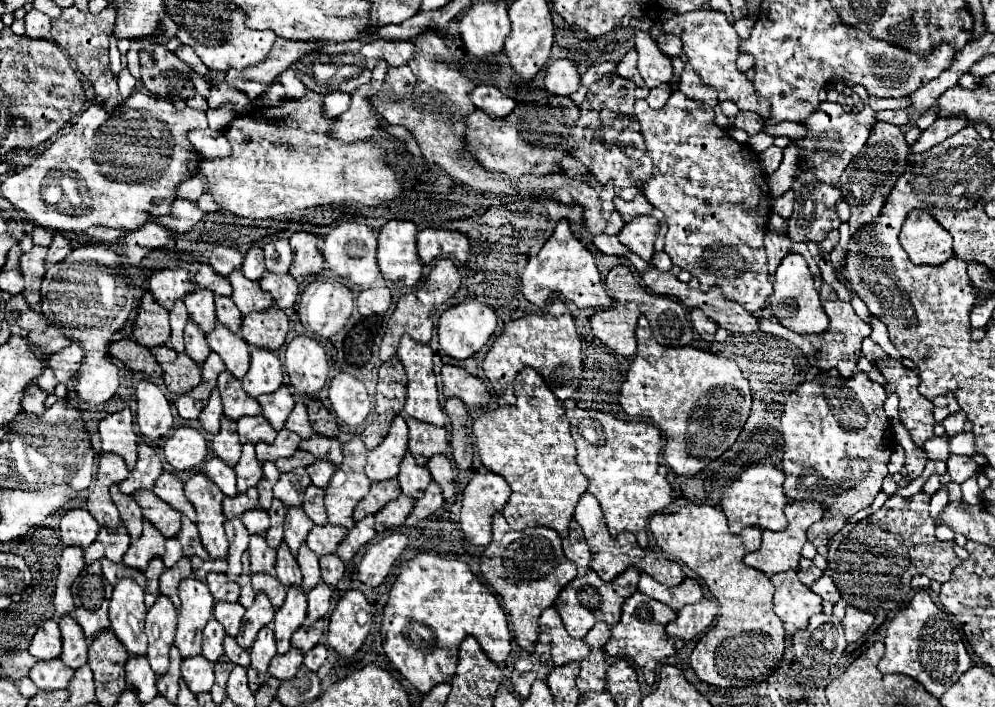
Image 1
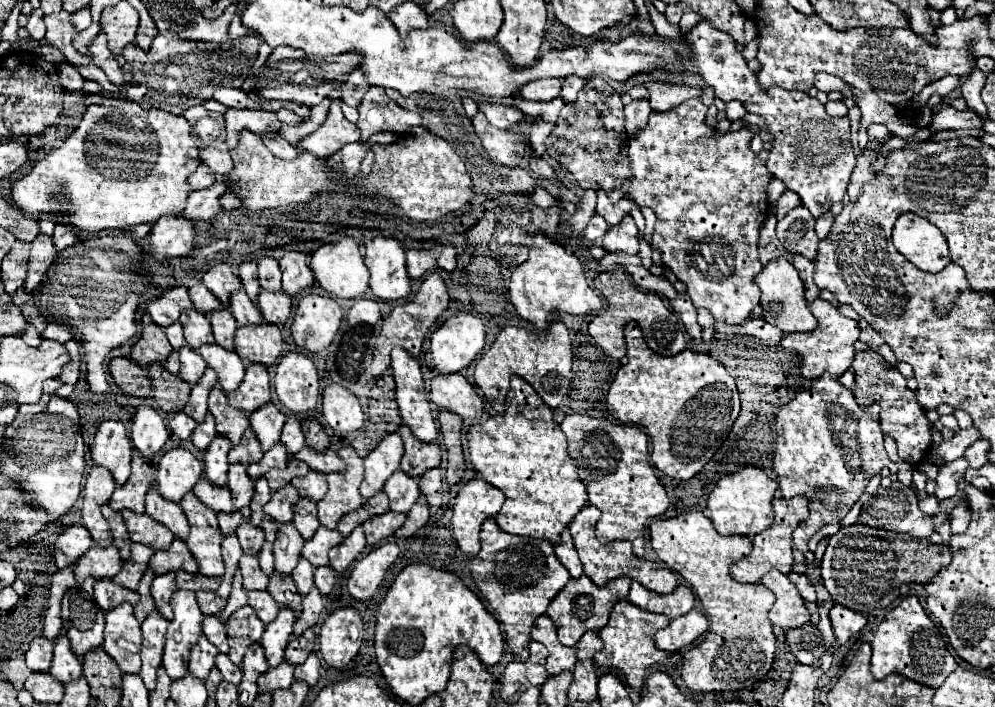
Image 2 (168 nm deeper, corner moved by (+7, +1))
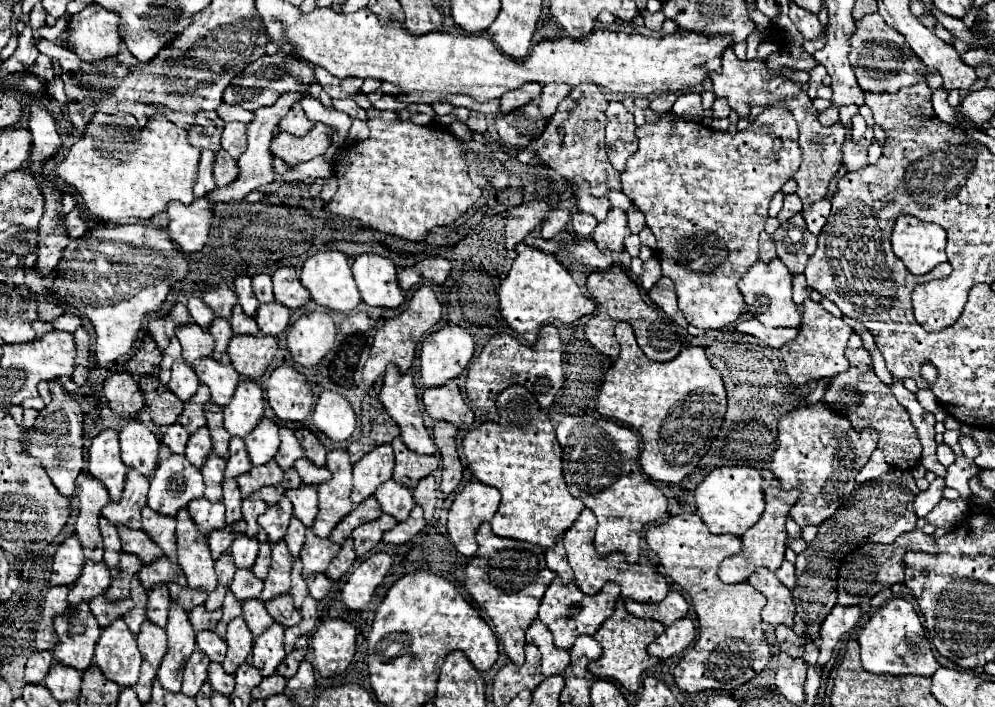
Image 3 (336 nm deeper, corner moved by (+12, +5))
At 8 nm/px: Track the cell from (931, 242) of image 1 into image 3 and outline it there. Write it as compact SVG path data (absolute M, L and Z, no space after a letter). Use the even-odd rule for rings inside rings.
M915 216L897 218L891 244L911 274L927 274L933 266L947 262L945 230Z

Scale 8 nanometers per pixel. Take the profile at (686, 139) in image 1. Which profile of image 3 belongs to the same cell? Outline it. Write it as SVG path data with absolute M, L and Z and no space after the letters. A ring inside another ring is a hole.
M781 108L779 132L765 130L741 130L737 134L717 132L701 122L685 120L673 112L663 114L655 122L647 122L637 128L639 148L629 156L625 170L621 172L623 192L645 214L647 226L657 238L657 258L663 268L663 276L675 282L679 308L687 322L709 330L723 328L739 320L745 310L745 300L737 288L743 274L759 260L757 244L763 232L767 208L771 196L795 174L801 162L801 150L797 144L799 132L793 114ZM773 138L783 138L783 148L773 150Z

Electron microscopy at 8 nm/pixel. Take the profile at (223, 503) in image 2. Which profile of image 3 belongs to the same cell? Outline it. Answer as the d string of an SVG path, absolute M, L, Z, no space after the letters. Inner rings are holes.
M195 498L193 502L189 502L187 508L203 534L211 532L213 528L225 526L225 504L223 502L209 502L207 498Z

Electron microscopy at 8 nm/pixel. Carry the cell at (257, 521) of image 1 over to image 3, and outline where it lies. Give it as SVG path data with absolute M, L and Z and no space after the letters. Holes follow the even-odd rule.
M239 534L233 540L233 546L229 550L229 554L233 556L237 568L251 568L255 558L257 558L257 552L259 552L259 540L251 538L247 534Z

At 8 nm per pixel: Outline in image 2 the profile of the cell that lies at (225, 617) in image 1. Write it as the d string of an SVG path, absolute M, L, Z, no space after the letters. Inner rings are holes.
M206 616L204 624L202 624L202 632L206 634L206 638L216 644L220 648L222 654L228 654L228 642L226 642L226 628L224 624L218 620L218 616Z

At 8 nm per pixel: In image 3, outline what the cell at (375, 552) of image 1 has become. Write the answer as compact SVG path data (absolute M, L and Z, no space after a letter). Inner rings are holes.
M375 552L363 560L347 578L341 590L341 600L351 610L361 610L373 596L375 588L381 584L383 576L391 566L391 556L385 552Z

